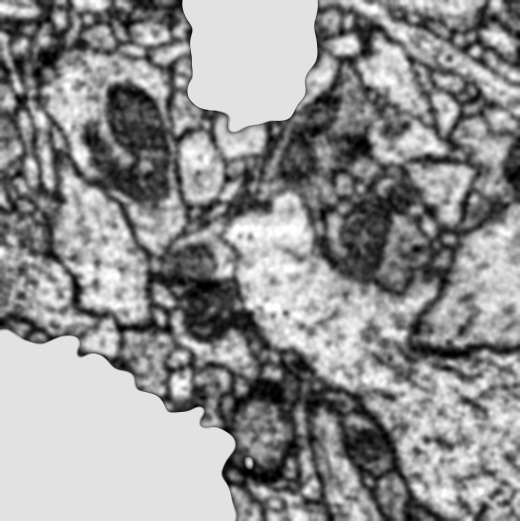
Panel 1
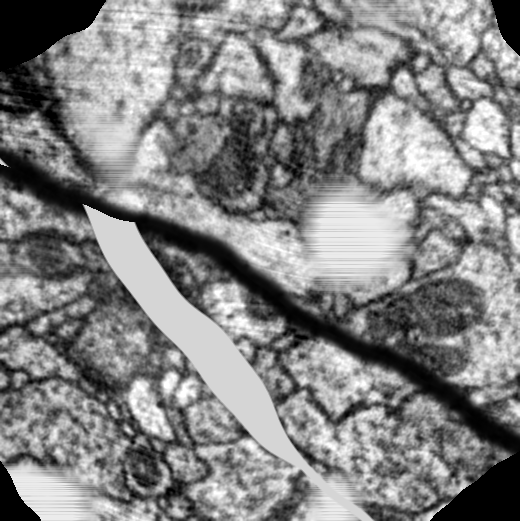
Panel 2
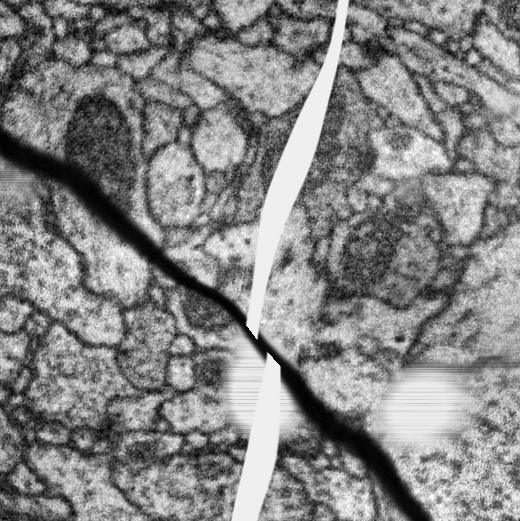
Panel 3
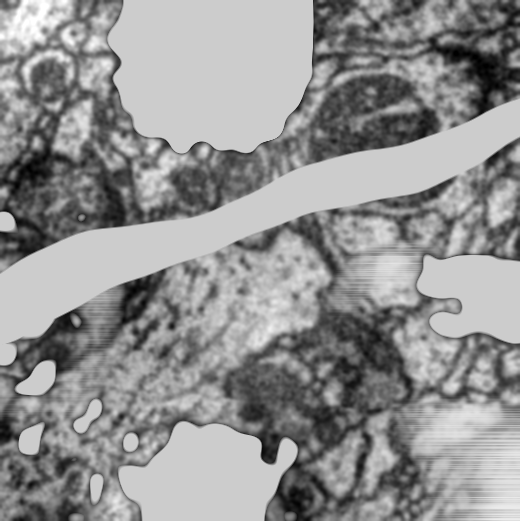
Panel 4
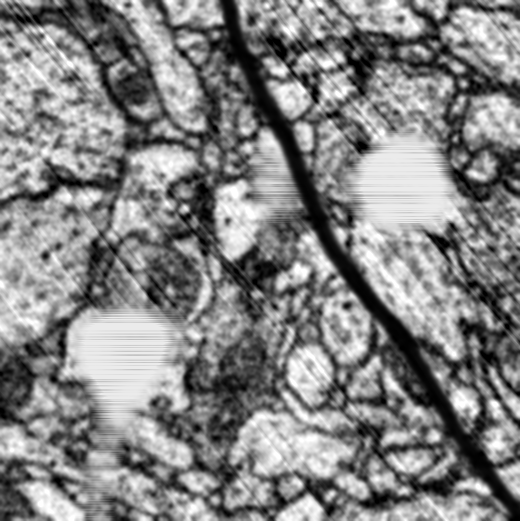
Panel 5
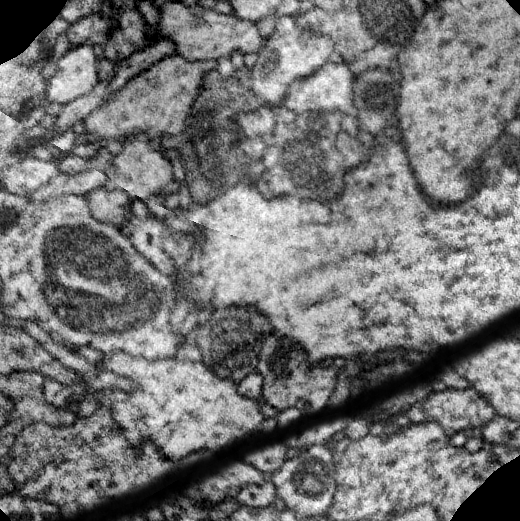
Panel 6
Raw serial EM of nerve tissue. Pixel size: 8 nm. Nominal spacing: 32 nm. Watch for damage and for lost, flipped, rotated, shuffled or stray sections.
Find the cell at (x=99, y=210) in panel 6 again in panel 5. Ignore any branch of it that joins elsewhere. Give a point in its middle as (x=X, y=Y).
(x=363, y=383)

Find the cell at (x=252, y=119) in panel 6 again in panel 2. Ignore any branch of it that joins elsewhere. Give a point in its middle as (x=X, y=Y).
(x=283, y=143)

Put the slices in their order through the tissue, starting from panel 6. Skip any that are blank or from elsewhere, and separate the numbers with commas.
6, 4, 2, 1, 3, 5

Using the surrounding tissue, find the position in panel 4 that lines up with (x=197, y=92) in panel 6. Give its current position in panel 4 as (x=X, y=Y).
(x=401, y=375)

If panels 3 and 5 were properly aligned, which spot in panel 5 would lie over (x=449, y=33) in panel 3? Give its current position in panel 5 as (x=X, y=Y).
(x=109, y=517)

